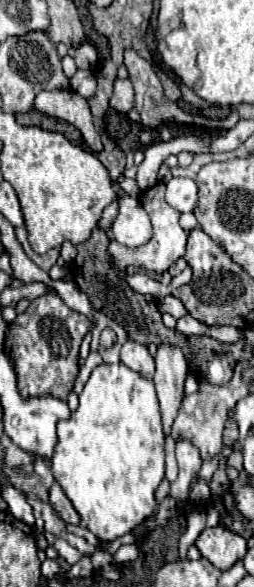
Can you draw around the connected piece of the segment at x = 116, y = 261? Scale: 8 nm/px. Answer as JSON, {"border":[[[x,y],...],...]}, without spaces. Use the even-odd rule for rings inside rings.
{"border":[[[158,183],[158,185],[150,187],[148,191],[144,191],[142,197],[140,197],[142,207],[144,207],[146,213],[150,215],[150,221],[152,221],[152,227],[154,227],[154,235],[152,235],[152,239],[150,239],[146,245],[136,247],[136,249],[128,249],[128,247],[118,245],[116,241],[110,241],[110,245],[108,245],[108,255],[110,255],[110,259],[112,259],[112,267],[114,267],[120,275],[126,271],[128,265],[144,267],[144,269],[156,271],[156,273],[164,273],[164,271],[168,271],[168,267],[170,267],[172,263],[176,263],[180,257],[184,257],[184,251],[186,251],[186,237],[188,237],[188,235],[184,233],[184,229],[182,229],[180,223],[178,223],[180,213],[178,213],[174,207],[170,207],[170,205],[166,203],[164,191],[166,191],[166,185],[164,185],[164,183]]]}

